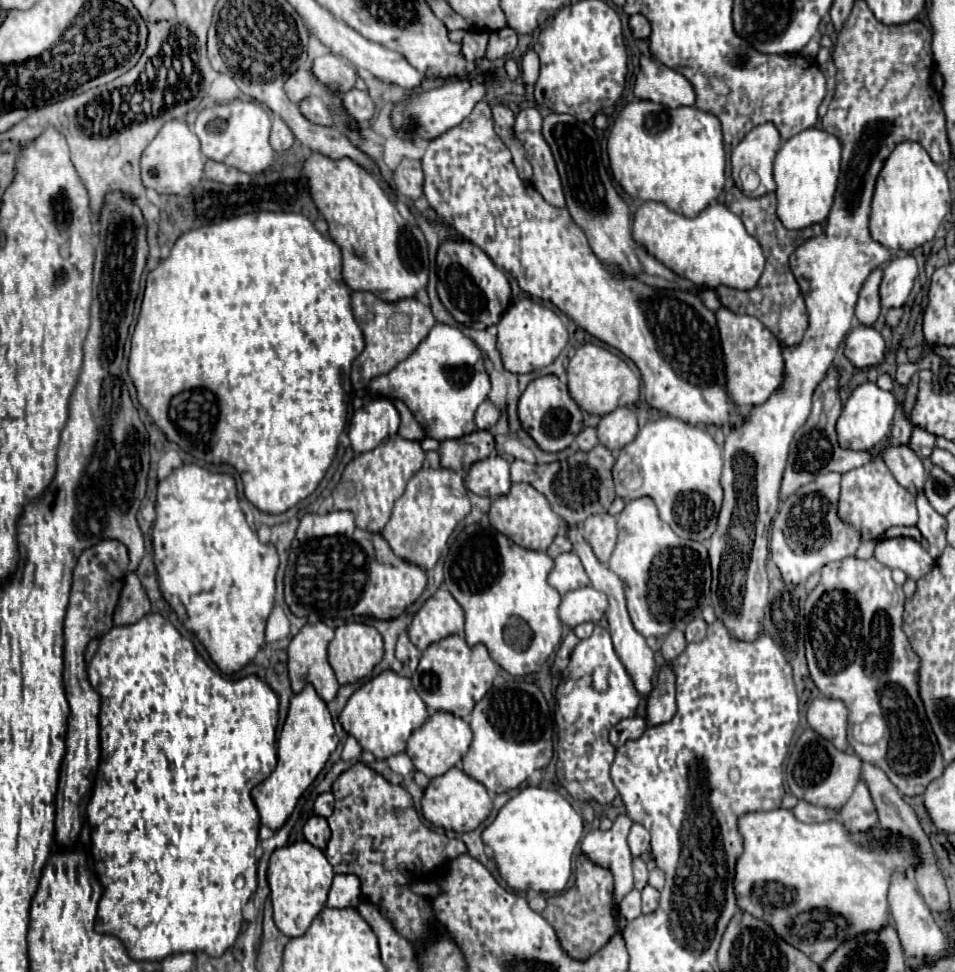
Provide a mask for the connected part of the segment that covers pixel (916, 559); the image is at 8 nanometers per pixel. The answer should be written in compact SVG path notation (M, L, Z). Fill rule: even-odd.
M894 537L878 543L874 557L890 569L902 569L914 581L926 575L934 565L930 553L912 537Z

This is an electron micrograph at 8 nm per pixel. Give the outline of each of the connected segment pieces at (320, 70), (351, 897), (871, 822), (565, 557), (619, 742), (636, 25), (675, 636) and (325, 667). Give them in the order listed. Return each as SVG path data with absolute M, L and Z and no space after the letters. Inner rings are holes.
M332 53L316 57L310 71L316 81L334 95L348 93L356 81L356 71L350 67L350 63Z
M336 875L334 883L328 893L326 907L352 907L356 909L360 905L360 879L356 875Z
M860 781L848 799L848 803L840 811L840 821L846 827L846 831L858 833L858 831L870 831L878 823L876 807L872 803L872 797L868 793L868 787Z
M562 553L554 559L554 569L548 575L548 583L560 593L568 593L572 589L586 587L590 583L580 559L576 553Z
M642 717L622 719L616 727L612 727L612 731L610 731L610 743L618 749L618 747L622 747L626 741L638 739L644 731L646 731L646 721L644 721Z
M632 15L628 25L630 25L630 29L632 29L632 33L634 33L636 39L648 39L648 35L650 35L650 23L648 23L648 19L644 15Z
M670 631L668 637L664 639L660 651L662 651L662 657L664 657L666 661L672 661L672 659L676 659L676 657L684 651L684 647L686 647L684 633L682 633L682 631Z
M318 621L316 625L304 625L300 629L300 633L296 637L292 637L292 641L288 645L288 673L290 673L290 683L292 683L294 693L300 693L304 689L304 685L312 685L326 703L330 703L336 697L340 685L326 659L326 649L328 649L328 643L332 641L332 637L334 637L334 631L328 625L324 625L322 621Z

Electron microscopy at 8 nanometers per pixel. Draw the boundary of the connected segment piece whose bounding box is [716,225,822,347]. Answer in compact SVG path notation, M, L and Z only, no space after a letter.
M810 225L810 227L800 229L800 231L788 231L788 229L780 229L780 231L774 229L774 231L776 231L776 237L778 237L776 241L780 241L780 243L764 247L766 269L764 269L758 285L750 291L736 291L736 289L730 289L730 287L718 287L716 293L722 301L722 305L728 307L730 311L734 311L738 315L758 317L774 333L774 337L782 343L782 347L796 347L802 341L802 337L808 329L808 311L806 311L802 291L800 291L792 271L790 271L788 257L800 245L800 241L806 241L810 237L820 235L822 227L820 225Z

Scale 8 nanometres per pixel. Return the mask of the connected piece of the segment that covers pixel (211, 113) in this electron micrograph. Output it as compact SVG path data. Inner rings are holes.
M236 99L226 105L214 105L200 111L194 133L200 139L200 149L208 159L232 165L244 173L262 173L268 169L274 157L274 149L270 147L270 117L256 101Z

